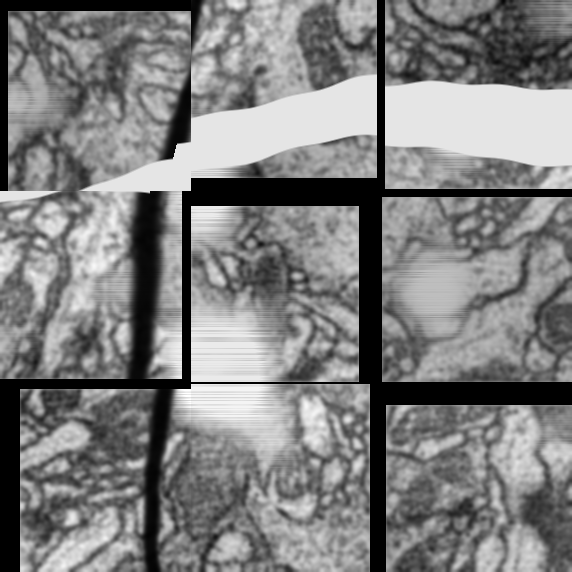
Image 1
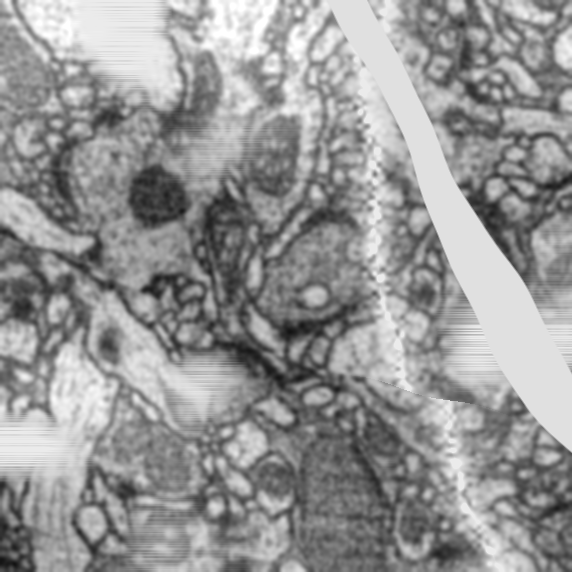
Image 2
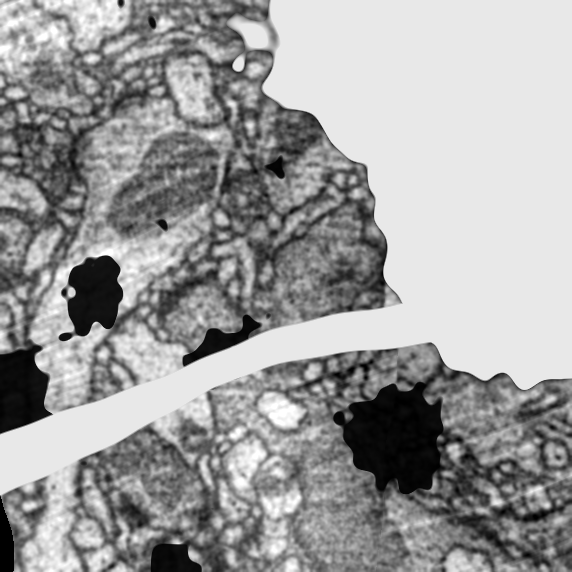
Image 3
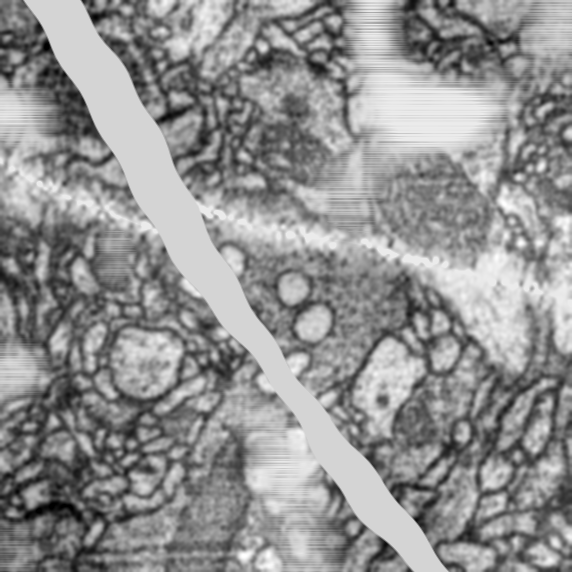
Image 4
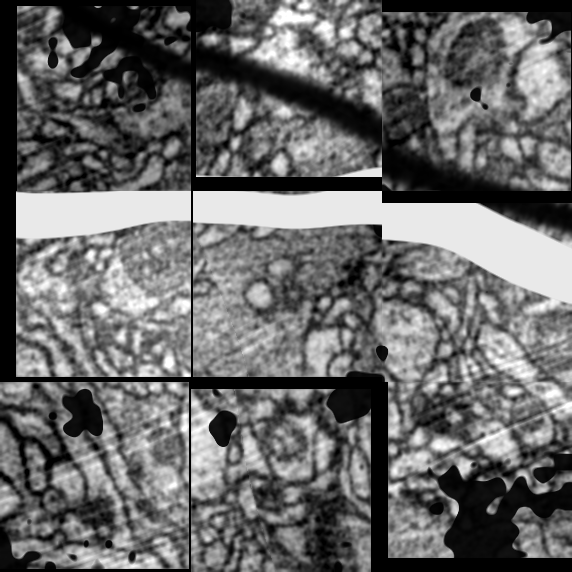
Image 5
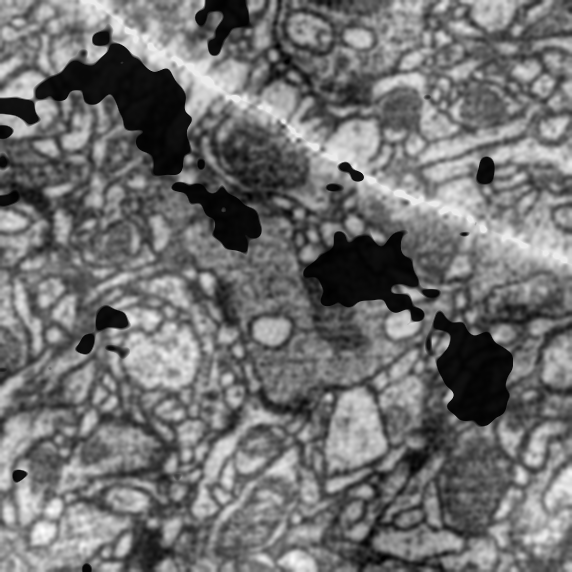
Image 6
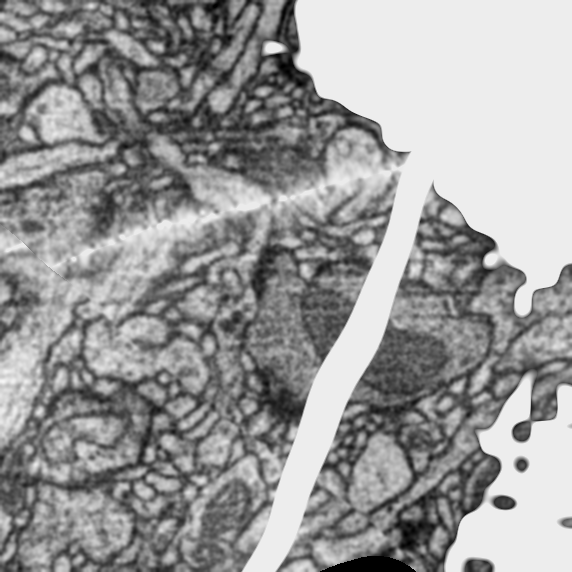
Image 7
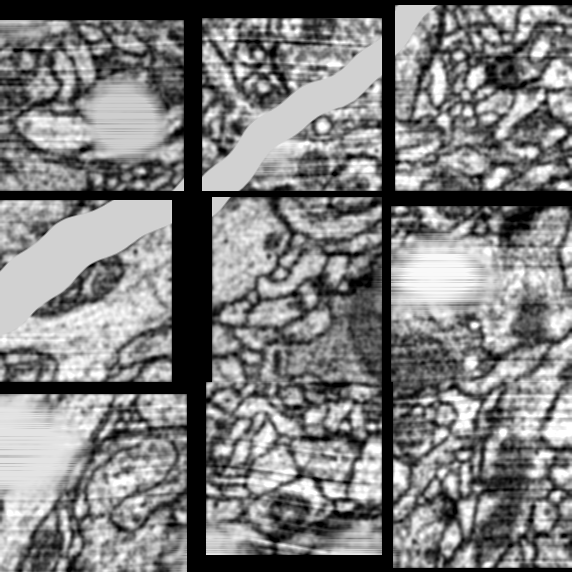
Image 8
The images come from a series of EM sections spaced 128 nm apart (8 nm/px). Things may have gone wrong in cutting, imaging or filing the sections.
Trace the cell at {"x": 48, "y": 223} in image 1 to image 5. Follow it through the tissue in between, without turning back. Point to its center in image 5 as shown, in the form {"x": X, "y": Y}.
{"x": 440, "y": 262}

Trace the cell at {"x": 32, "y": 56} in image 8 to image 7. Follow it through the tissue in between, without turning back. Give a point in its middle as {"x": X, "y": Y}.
{"x": 30, "y": 64}

